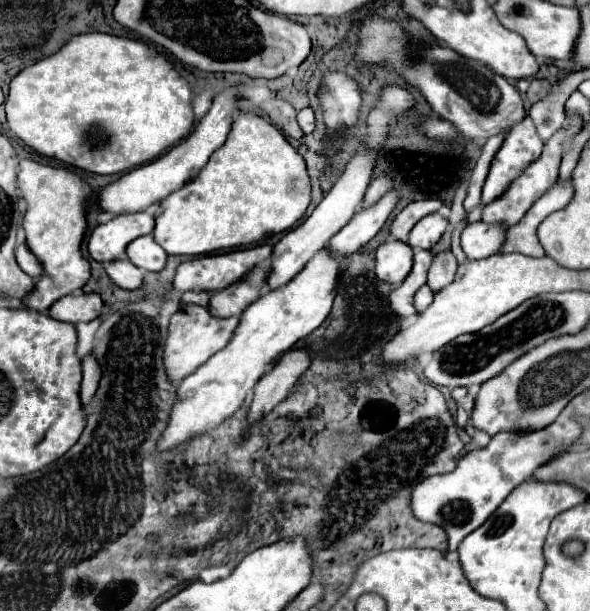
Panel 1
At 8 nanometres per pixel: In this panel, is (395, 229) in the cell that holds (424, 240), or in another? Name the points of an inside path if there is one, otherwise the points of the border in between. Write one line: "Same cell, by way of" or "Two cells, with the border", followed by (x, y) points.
Two cells, with the border (407, 242), (410, 231), (413, 231), (413, 228), (423, 218), (426, 218), (426, 215), (442, 212)

